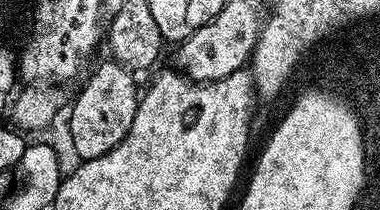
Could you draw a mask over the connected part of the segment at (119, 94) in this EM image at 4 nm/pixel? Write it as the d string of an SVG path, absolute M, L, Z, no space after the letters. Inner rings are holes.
M106 60L91 75L79 90L71 115L67 118L67 130L71 133L71 146L76 159L86 160L105 156L125 140L129 128L133 128L133 116L139 107L140 87L135 87L136 75L114 60Z

